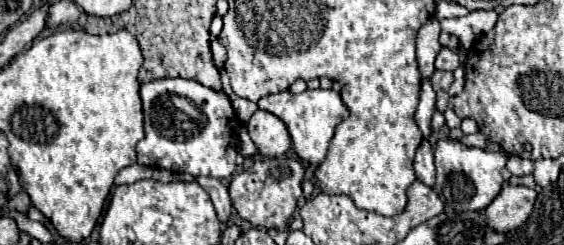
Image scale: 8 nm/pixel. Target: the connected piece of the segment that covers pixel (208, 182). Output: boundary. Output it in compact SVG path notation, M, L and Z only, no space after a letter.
M196 177L196 183L210 195L220 221L228 223L232 213L232 201L230 201L228 189L220 183L220 179L214 179L214 177Z

